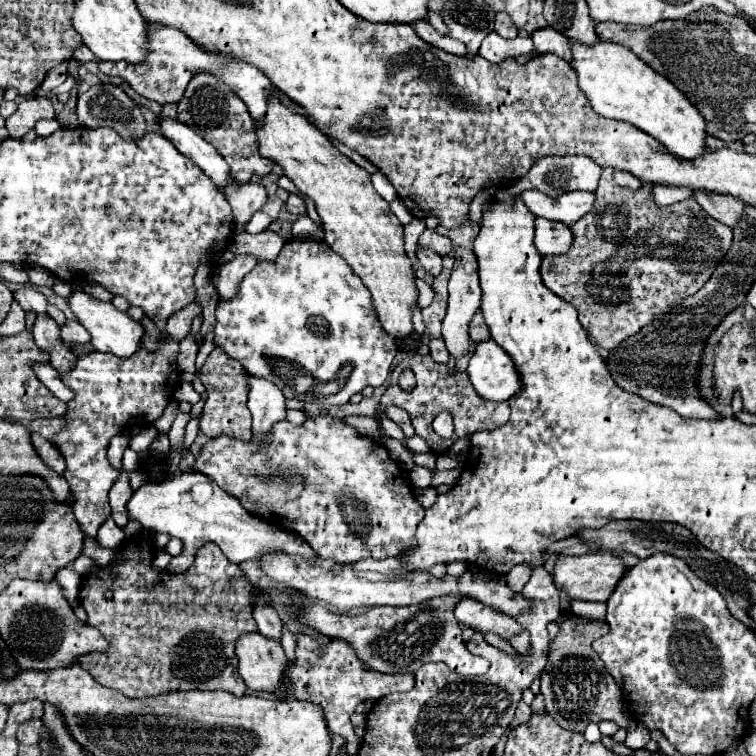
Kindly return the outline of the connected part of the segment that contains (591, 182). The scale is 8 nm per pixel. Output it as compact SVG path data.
M546 156L546 158L540 158L538 162L534 162L530 172L524 178L518 178L510 186L510 194L518 196L524 190L540 190L552 198L558 198L560 194L572 192L572 190L594 192L598 186L598 180L600 180L600 172L602 172L602 168L588 156Z

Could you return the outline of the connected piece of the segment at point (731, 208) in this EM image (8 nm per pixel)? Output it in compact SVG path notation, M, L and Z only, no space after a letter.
M694 190L696 202L718 222L726 224L726 226L736 226L736 222L740 220L742 208L744 204L732 196L724 196L724 194L712 194L712 192L702 192L702 190Z

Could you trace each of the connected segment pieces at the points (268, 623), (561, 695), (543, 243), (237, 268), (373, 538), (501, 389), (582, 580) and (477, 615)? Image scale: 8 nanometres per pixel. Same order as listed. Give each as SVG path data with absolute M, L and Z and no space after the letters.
M256 600L254 620L258 624L258 632L260 634L264 634L266 638L272 638L276 642L280 642L280 638L282 638L282 622L278 618L278 612L272 606L262 604L262 600Z
M560 614L558 620L560 632L550 642L548 664L542 670L542 696L546 700L546 712L566 730L584 732L590 722L612 720L620 728L626 726L626 710L620 686L604 670L604 664L592 650L592 642L606 634L606 620L588 620L574 614Z
M536 218L534 246L540 252L540 256L564 254L564 250L568 250L568 246L572 246L572 232L562 222Z
M242 254L242 256L236 256L232 262L228 262L226 266L220 264L217 267L212 279L222 302L232 300L238 294L240 282L244 280L244 276L254 266L256 266L256 258L254 256L248 256L248 254Z
M316 416L316 418L308 418L304 424L300 426L292 426L288 420L284 422L276 422L276 426L272 426L272 442L268 442L268 446L256 446L256 436L248 442L240 442L238 438L232 438L228 434L224 436L216 436L216 438L210 438L200 454L196 456L196 464L192 470L200 470L200 474L212 478L220 488L224 488L224 492L232 494L234 498L240 500L240 504L250 512L250 514L256 514L258 518L266 520L268 524L274 524L274 526L284 526L286 530L296 530L296 534L300 534L300 538L304 538L312 550L316 550L318 556L322 558L330 558L334 562L358 562L358 560L364 560L364 558L374 558L374 560L382 560L382 558L388 558L388 556L396 556L404 550L410 550L412 546L416 546L416 528L418 524L422 522L424 518L424 508L418 504L418 500L414 498L412 494L412 486L410 486L410 480L408 480L408 472L404 470L404 466L396 460L390 458L388 450L366 438L366 436L360 436L356 428L344 424L342 420L336 420L336 418L330 418L330 416Z
M484 340L476 346L466 372L474 390L486 400L506 402L522 390L512 358L494 340Z
M598 550L598 552L586 552L584 556L560 556L556 566L554 566L554 584L558 588L564 588L570 598L580 598L580 600L590 600L590 602L606 602L612 594L612 590L616 588L616 582L620 582L620 578L624 576L624 562L606 550Z
M464 598L456 606L454 614L460 624L468 624L470 628L480 632L494 632L500 638L512 638L522 630L522 626L512 616L500 614L472 598Z

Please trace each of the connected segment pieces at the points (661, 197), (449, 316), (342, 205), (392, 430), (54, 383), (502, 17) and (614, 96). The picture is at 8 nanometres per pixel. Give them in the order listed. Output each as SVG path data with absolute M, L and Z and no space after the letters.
M654 186L654 202L658 206L668 206L686 200L686 188L682 186Z
M456 248L454 258L456 258L456 262L454 262L454 270L452 270L452 276L450 276L450 282L448 282L450 298L448 298L448 310L446 310L446 316L444 316L444 322L442 322L442 338L446 342L448 352L454 358L462 358L468 352L468 346L472 342L470 336L468 336L468 324L480 308L482 290L480 290L480 282L478 282L478 264L476 264L474 252L468 250L468 248Z
M276 98L268 104L262 128L256 130L260 154L284 168L286 176L300 192L316 202L318 216L326 232L326 244L346 258L354 274L372 294L374 308L384 330L396 338L412 332L412 304L418 300L414 272L404 252L402 224L390 212L388 202L374 190L370 174L342 156L328 138L306 118L284 108Z
M378 416L378 424L380 424L380 428L384 430L386 436L390 436L390 438L394 438L394 440L402 440L402 438L404 438L404 432L400 430L400 426L394 424L390 418Z
M36 364L36 374L38 378L42 380L42 384L46 384L46 388L62 402L70 402L74 398L74 392L60 380L58 372L48 364L48 366L42 366L42 364Z
M506 12L496 14L494 32L496 32L496 34L500 34L502 38L516 38L516 36L518 36L518 28L514 26L514 22L510 20L510 16L508 16Z
M572 42L572 68L578 74L578 86L586 94L592 110L604 118L630 122L642 132L656 138L672 154L694 160L706 152L706 122L696 106L672 86L664 76L656 74L646 62L636 58L632 50L612 42L584 46Z

